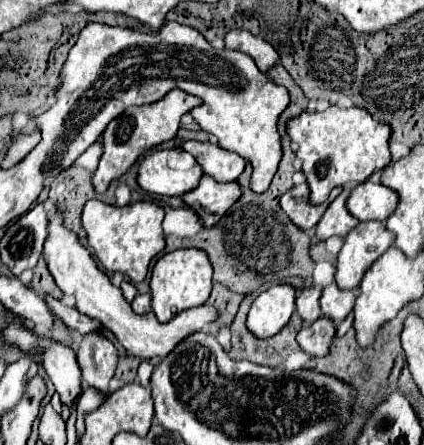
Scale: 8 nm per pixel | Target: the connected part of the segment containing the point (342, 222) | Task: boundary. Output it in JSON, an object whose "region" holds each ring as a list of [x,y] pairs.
{"region":[[[356,185],[342,187],[344,191],[330,203],[322,221],[316,225],[316,237],[318,239],[328,239],[332,235],[346,237],[360,223],[356,217],[352,217],[352,213],[348,213],[348,207],[346,207],[346,201],[348,201],[354,187]]]}

